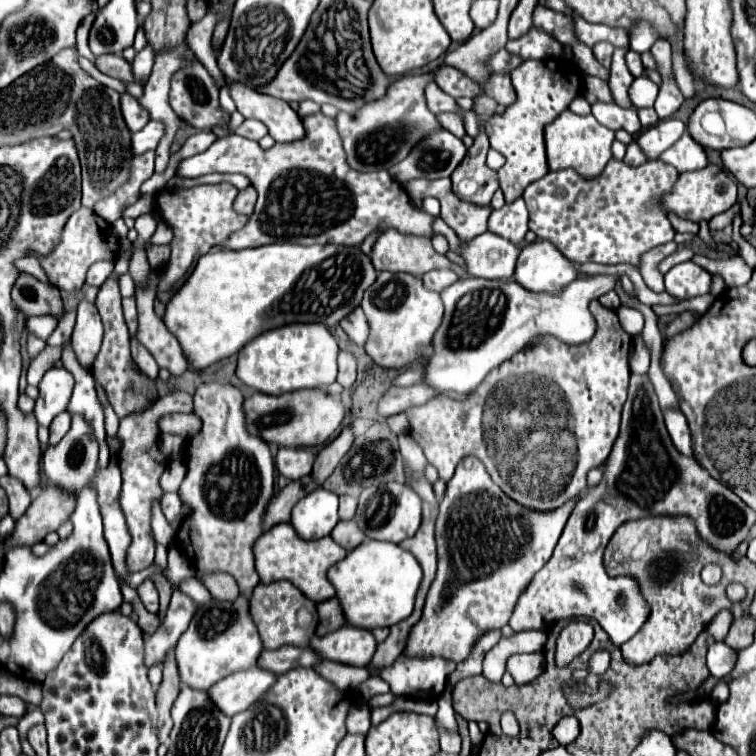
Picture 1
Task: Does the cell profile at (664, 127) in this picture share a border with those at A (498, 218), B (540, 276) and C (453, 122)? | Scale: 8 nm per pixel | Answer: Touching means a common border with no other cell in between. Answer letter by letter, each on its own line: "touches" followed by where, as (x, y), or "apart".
A: apart
B: apart
C: apart

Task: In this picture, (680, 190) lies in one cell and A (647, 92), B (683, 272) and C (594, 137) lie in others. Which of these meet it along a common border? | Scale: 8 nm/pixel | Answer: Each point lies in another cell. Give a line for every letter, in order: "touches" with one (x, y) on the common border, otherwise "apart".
A: apart
B: apart
C: apart

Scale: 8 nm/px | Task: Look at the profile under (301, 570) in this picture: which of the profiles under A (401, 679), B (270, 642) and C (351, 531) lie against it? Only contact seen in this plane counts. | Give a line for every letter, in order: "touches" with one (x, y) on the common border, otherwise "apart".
A: apart
B: touches (295, 586)
C: touches (338, 543)

